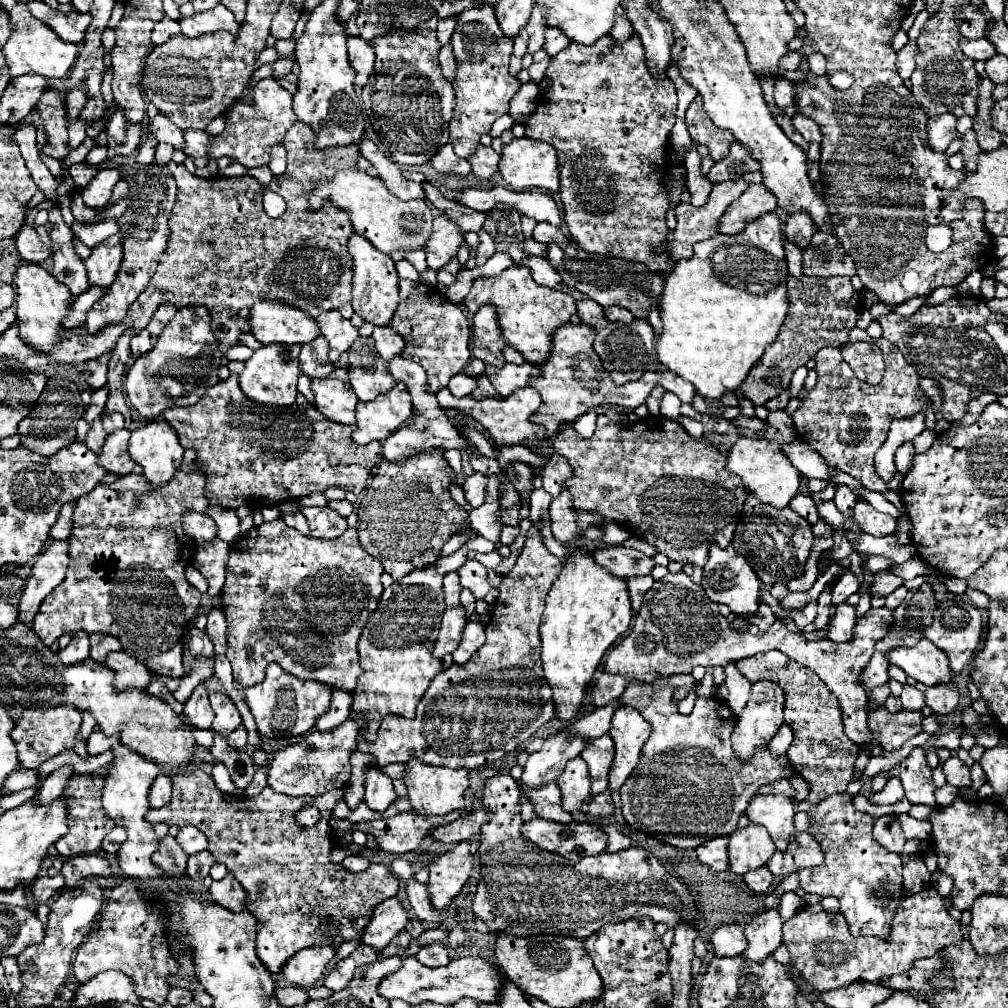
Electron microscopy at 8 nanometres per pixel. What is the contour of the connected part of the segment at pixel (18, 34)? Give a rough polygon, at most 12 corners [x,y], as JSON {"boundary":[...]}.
{"boundary":[[23,3],[9,11],[11,77],[65,77],[77,45],[61,41]]}

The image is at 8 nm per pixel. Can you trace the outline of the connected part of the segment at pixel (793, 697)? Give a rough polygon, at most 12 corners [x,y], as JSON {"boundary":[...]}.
{"boundary":[[781,651],[737,663],[785,689],[789,759],[809,811],[853,779],[857,747],[835,695]]}

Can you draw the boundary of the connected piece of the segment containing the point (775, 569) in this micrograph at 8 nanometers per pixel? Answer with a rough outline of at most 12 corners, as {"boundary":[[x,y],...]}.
{"boundary":[[747,493],[731,543],[761,583],[803,573],[813,533]]}

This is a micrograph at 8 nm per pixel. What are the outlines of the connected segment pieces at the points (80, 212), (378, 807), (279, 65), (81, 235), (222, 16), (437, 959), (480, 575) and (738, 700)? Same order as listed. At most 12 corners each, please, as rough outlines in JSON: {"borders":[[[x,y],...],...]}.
{"borders":[[[73,195],[75,219],[87,225],[99,209],[89,209],[81,203],[81,195]],[[379,769],[365,775],[365,803],[383,813],[395,799],[391,777]],[[295,55],[275,61],[273,77],[287,75],[295,63]],[[117,219],[79,227],[73,233],[87,247],[95,247],[119,231]],[[225,5],[183,17],[183,35],[215,31],[239,33],[239,23]],[[429,943],[415,955],[421,963],[449,963],[443,943]],[[477,561],[459,567],[461,587],[475,599],[491,589],[487,569]],[[735,663],[725,667],[729,687],[727,705],[741,713],[751,683],[737,671]]]}

